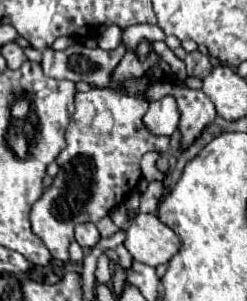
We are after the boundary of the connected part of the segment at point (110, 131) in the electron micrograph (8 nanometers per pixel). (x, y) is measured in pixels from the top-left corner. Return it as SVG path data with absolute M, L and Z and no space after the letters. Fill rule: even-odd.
M122 88L76 92L76 110L66 130L66 148L56 158L60 172L30 212L34 234L46 244L54 260L68 262L68 246L74 240L76 224L96 224L124 200L130 190L130 180L142 178L142 154L148 150L162 154L168 148L170 138L152 134L142 122L146 108L148 100L142 94L130 96Z

